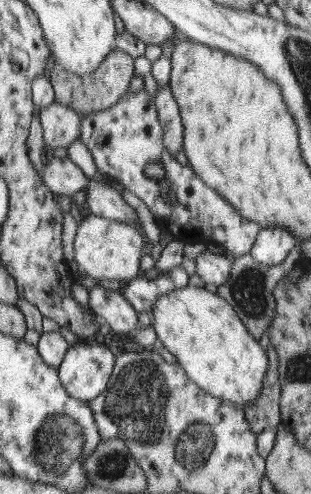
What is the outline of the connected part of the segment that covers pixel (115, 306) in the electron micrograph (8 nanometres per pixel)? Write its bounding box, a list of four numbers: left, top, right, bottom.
[89,286,137,333]

